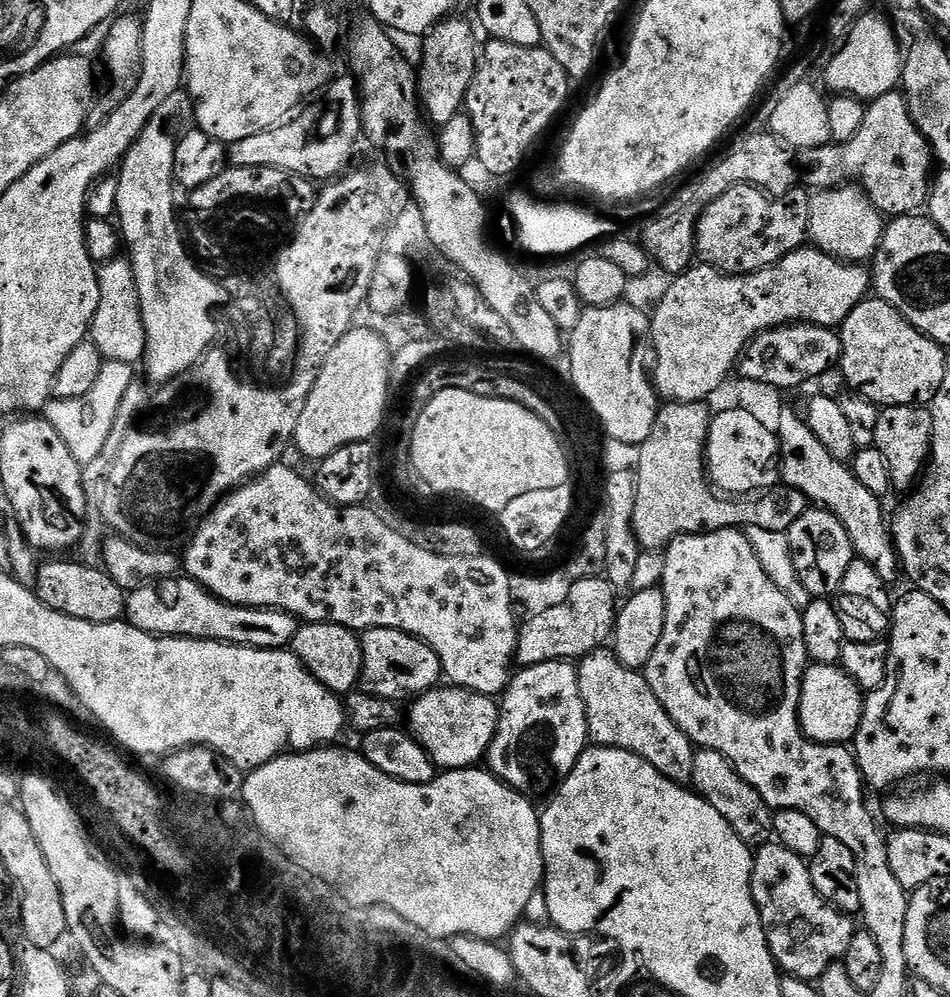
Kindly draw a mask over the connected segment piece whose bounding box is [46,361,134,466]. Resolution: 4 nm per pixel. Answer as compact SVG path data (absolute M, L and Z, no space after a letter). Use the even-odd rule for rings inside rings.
M107 361L101 366L101 373L98 374L94 386L81 397L74 397L73 400L53 398L46 405L46 418L58 430L62 442L70 446L70 454L81 466L88 464L92 459L98 457L102 446L114 434L117 427L116 419L119 414L119 407L126 395L127 388L134 383L133 365L126 362Z

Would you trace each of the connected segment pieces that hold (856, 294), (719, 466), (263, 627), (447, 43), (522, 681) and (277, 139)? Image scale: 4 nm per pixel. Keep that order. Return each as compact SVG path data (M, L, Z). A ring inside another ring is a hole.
M805 246L794 250L790 254L786 254L786 258L782 258L777 264L772 264L769 268L763 268L757 272L751 272L745 276L729 276L727 272L719 272L716 268L703 262L697 263L686 272L679 273L671 281L670 288L667 290L665 297L662 298L660 304L656 305L651 313L651 351L654 353L654 362L656 358L656 372L654 368L654 383L657 392L665 401L675 402L678 404L695 404L697 402L707 401L709 394L718 389L724 380L733 375L734 369L737 367L738 361L745 353L748 345L761 333L768 332L773 328L781 328L789 324L816 324L818 327L829 329L839 329L840 325L850 314L850 310L854 310L854 306L858 306L869 295L870 289L873 287L873 277L870 275L869 269L860 262L849 262L840 260L836 256L831 256L822 251L821 248L815 246Z
M727 410L726 413L711 417L706 445L706 471L711 483L721 493L752 494L757 490L771 489L777 483L775 480L778 480L777 469L775 472L772 467L775 464L777 467L780 455L777 433L766 430L766 427L746 410Z
M184 574L156 583L142 584L126 596L126 620L151 636L183 636L190 640L224 640L247 648L287 649L301 621L289 612L273 608L251 608L220 600L197 580Z
M460 18L441 20L422 40L424 61L418 64L418 91L427 119L436 126L449 124L455 116L461 115L478 67L477 29L456 19Z
M567 660L520 668L502 693L500 721L488 747L486 768L523 796L547 797L574 770L578 758L589 747L586 710L576 670L577 665Z
M334 110L324 112L318 122L321 138L312 136L306 123L293 122L276 125L227 145L227 163L233 168L278 168L294 176L296 174L320 181L337 177L344 170L342 168L352 154L354 142L360 136L359 121L342 118Z

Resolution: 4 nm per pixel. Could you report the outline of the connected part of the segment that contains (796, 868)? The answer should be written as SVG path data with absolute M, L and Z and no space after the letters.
M779 842L761 844L752 861L752 897L758 906L770 954L781 973L794 980L819 981L832 964L843 961L858 930L851 915L827 904L814 890L805 857L786 850Z

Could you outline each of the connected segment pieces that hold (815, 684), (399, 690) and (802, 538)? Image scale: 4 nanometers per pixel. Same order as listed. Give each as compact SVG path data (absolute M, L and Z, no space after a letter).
M809 663L804 669L800 687L800 728L808 739L819 744L847 745L855 741L856 732L860 729L865 699L865 693L861 692L843 668L835 663Z
M370 628L360 636L362 666L359 687L387 700L399 701L400 696L415 698L421 692L437 687L442 680L438 654L418 637L393 628Z
M809 506L794 523L787 525L786 531L790 538L794 570L798 570L802 586L806 586L809 597L835 597L842 586L842 580L846 578L846 570L850 570L854 559L846 526L842 526L842 522L827 509Z

